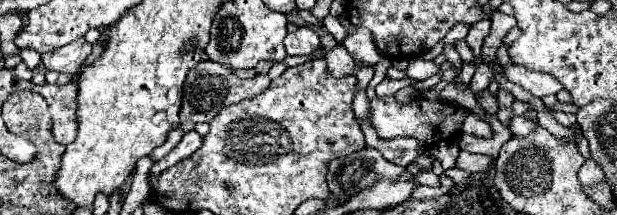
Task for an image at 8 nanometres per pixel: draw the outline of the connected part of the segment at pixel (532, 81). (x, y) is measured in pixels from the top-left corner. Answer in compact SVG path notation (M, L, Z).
M508 66L504 68L504 76L510 82L520 84L524 90L528 90L536 98L544 98L548 94L558 94L562 90L562 84L552 76L552 74L542 74L542 72L532 72L522 66Z

